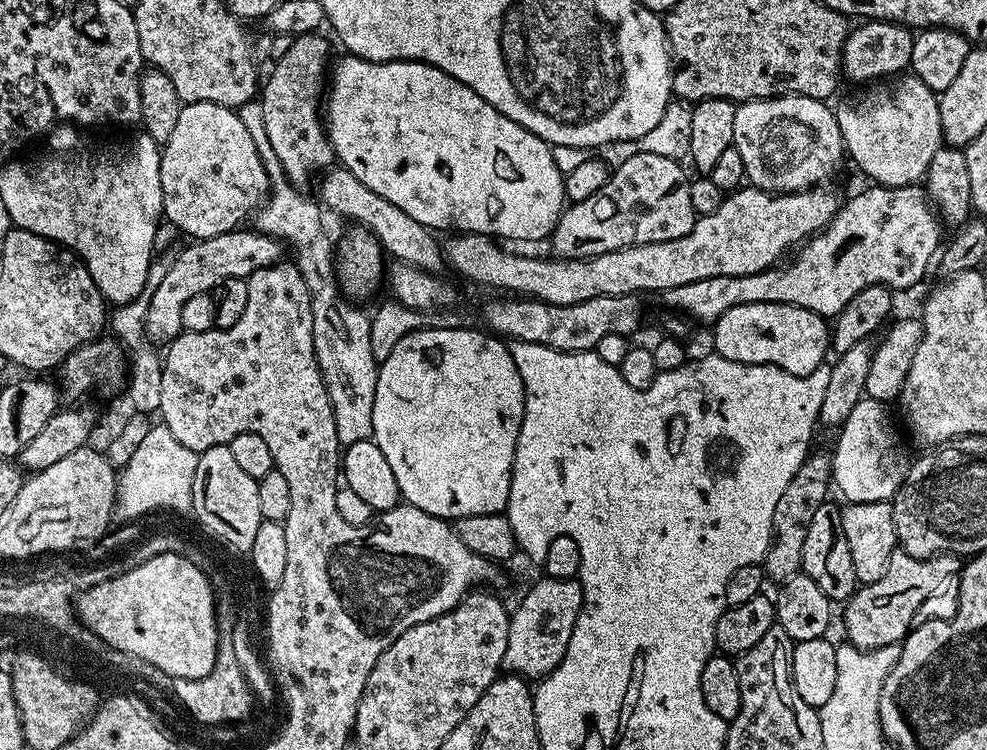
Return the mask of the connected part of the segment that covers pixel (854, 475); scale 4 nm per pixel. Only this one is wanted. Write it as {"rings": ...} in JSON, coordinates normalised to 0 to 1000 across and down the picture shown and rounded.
{"rings":[[[873,532],[849,572],[847,603],[842,604],[843,637],[846,655],[851,655],[856,668],[865,672],[903,668],[918,637],[922,607],[912,588],[907,563],[896,544],[899,544],[897,535]]]}

